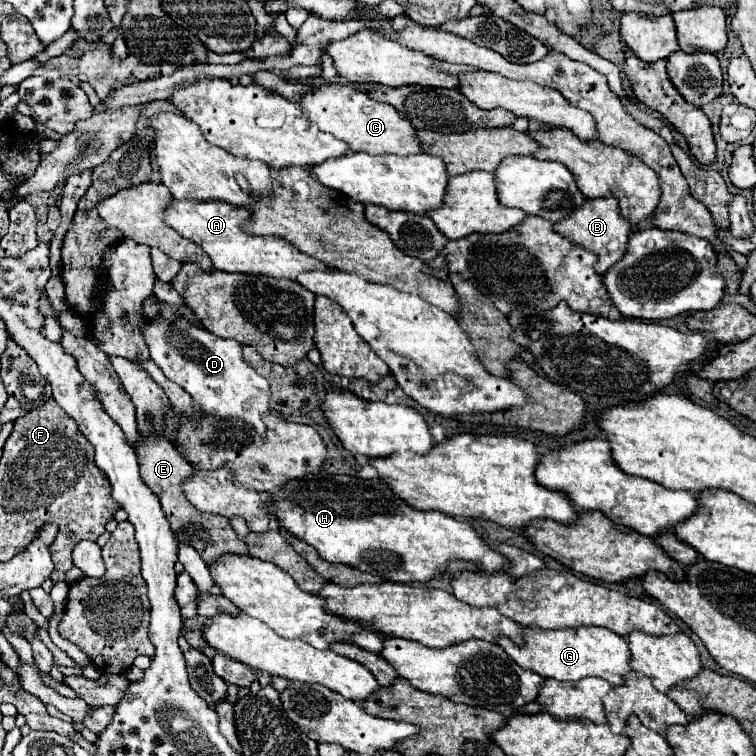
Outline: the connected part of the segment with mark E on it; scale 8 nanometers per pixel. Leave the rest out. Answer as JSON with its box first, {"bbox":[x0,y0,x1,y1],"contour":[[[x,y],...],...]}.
{"bbox":[135,437,247,565],"contour":[[[139,437],[135,443],[135,451],[137,451],[137,459],[139,459],[139,467],[141,467],[141,475],[143,481],[151,487],[151,491],[159,497],[161,507],[171,523],[171,529],[175,533],[175,537],[179,541],[187,541],[191,547],[197,549],[197,553],[203,557],[203,561],[209,565],[213,563],[217,557],[225,555],[225,553],[237,553],[237,555],[245,555],[247,553],[247,545],[241,543],[235,535],[235,531],[231,531],[229,519],[221,517],[221,515],[211,515],[211,513],[201,513],[199,509],[195,509],[187,497],[181,491],[183,481],[193,475],[193,467],[179,455],[179,451],[171,445],[169,439],[165,437],[157,437],[157,439],[145,439]]]}

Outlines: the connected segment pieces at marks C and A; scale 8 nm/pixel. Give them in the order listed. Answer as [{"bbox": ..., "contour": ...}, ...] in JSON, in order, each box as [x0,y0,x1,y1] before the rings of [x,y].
[{"bbox":[299,83,423,155],"contour":[[[343,83],[319,85],[303,93],[299,107],[309,123],[317,123],[319,131],[343,139],[351,151],[365,151],[369,155],[383,155],[383,153],[413,155],[423,151],[419,147],[419,141],[415,139],[415,129],[409,123],[409,119],[403,119],[391,105],[373,101],[365,91],[359,91],[351,85]]]},{"bbox":[163,199,329,279],"contour":[[[173,199],[163,213],[163,221],[173,227],[179,235],[185,239],[193,239],[211,259],[213,267],[227,273],[251,273],[251,275],[267,275],[267,277],[287,277],[297,279],[303,271],[313,269],[329,269],[325,263],[317,261],[315,257],[309,257],[301,253],[297,247],[287,243],[281,237],[257,237],[249,235],[241,229],[241,225],[249,219],[249,211],[245,207],[235,207],[225,201],[195,201],[185,199],[177,201]]]}]

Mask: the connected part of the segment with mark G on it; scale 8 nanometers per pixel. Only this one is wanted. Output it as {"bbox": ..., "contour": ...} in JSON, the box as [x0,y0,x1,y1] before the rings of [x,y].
{"bbox":[497,627,631,687],"contour":[[[577,627],[561,631],[543,631],[543,629],[525,629],[523,645],[517,645],[505,635],[499,635],[497,643],[507,651],[507,655],[523,669],[529,669],[541,677],[551,677],[559,681],[579,681],[583,677],[601,677],[613,687],[623,683],[623,675],[631,671],[629,667],[629,647],[621,635],[615,635],[603,627]]]}

